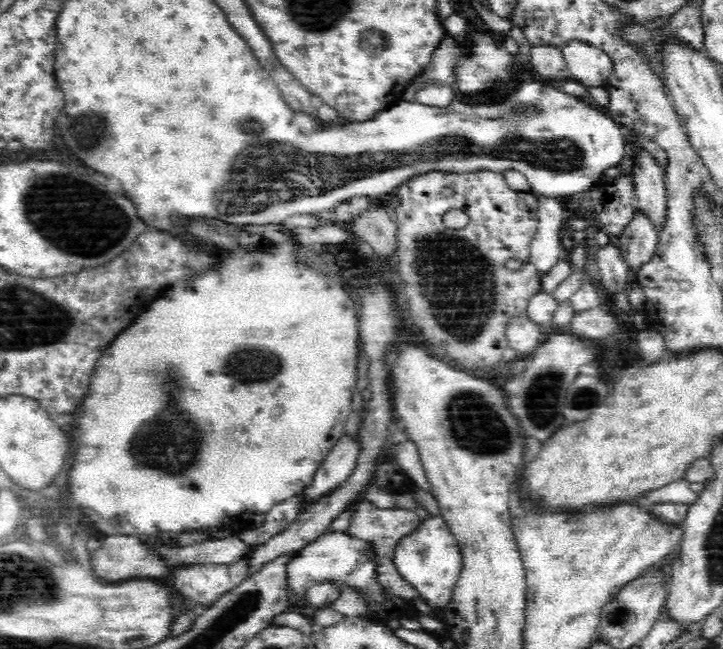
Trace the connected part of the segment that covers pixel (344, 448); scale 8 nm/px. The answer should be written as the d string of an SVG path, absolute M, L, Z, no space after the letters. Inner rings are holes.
M342 433L340 440L334 444L330 454L313 476L313 481L305 488L303 496L308 502L328 494L342 484L356 465L359 454L359 442L350 434Z

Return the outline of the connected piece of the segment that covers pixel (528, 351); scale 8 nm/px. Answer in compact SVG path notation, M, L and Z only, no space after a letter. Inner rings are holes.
M526 316L513 321L508 326L506 337L510 351L518 353L519 358L520 356L522 358L530 358L534 354L534 350L539 348L538 344L542 342L540 327L526 320Z

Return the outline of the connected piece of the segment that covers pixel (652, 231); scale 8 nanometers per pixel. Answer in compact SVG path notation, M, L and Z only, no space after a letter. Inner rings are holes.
M633 210L631 219L616 236L617 250L632 272L654 254L659 234L660 228L648 213Z

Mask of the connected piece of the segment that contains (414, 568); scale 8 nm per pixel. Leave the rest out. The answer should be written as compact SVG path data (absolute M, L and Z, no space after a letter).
M441 515L431 516L428 520L422 521L412 536L402 540L400 546L396 548L394 563L402 576L430 602L433 610L450 602L454 585L463 570L461 548L457 545L456 537L446 519Z

